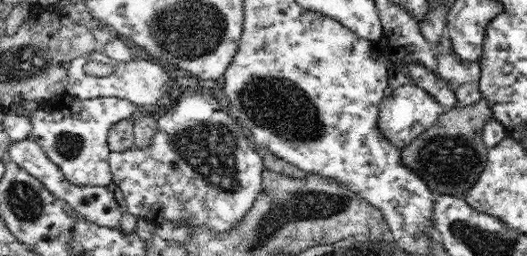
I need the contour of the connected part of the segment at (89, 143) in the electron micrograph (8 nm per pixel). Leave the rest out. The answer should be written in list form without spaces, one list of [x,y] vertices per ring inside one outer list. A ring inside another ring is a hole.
[[[62,93],[39,103],[39,108],[30,115],[33,125],[31,137],[46,152],[48,159],[60,167],[70,184],[110,185],[113,175],[109,166],[109,129],[122,120],[128,120],[134,111],[136,105],[128,99],[78,99]]]

